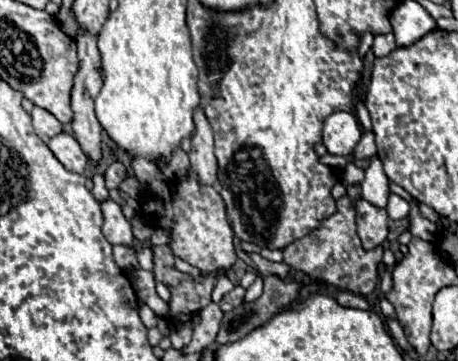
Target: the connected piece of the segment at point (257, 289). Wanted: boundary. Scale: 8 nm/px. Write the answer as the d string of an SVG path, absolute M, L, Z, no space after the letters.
M258 277L255 282L246 290L244 302L252 302L261 296L263 292L263 280Z

